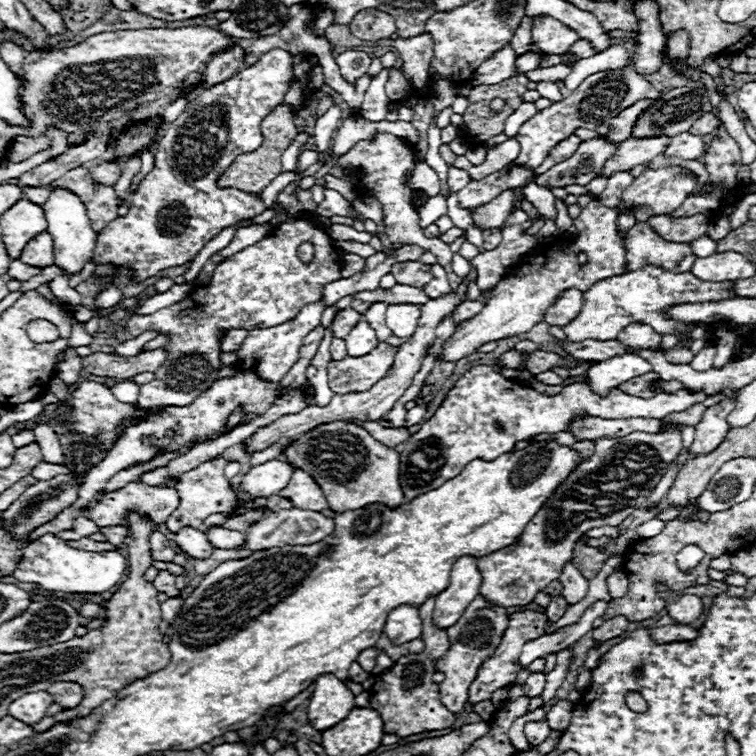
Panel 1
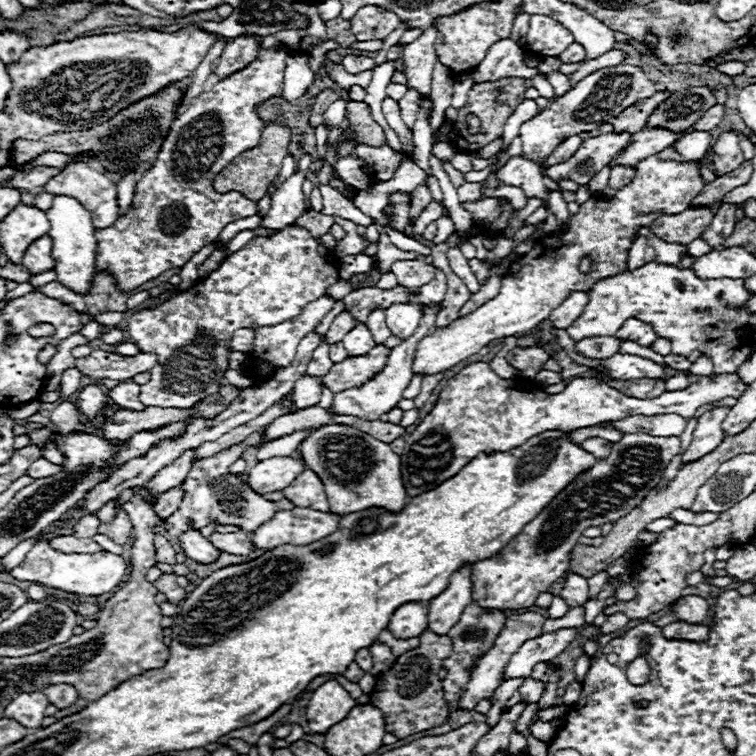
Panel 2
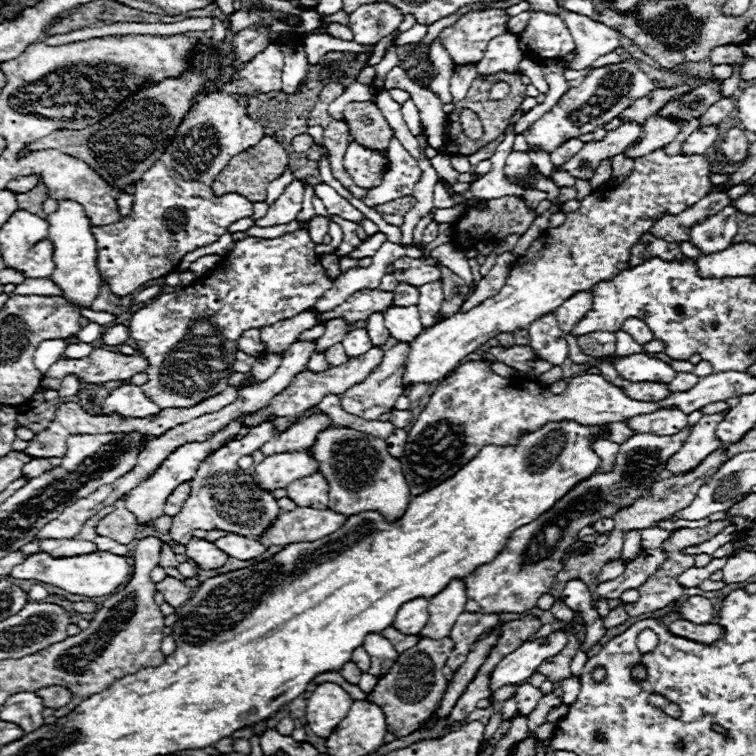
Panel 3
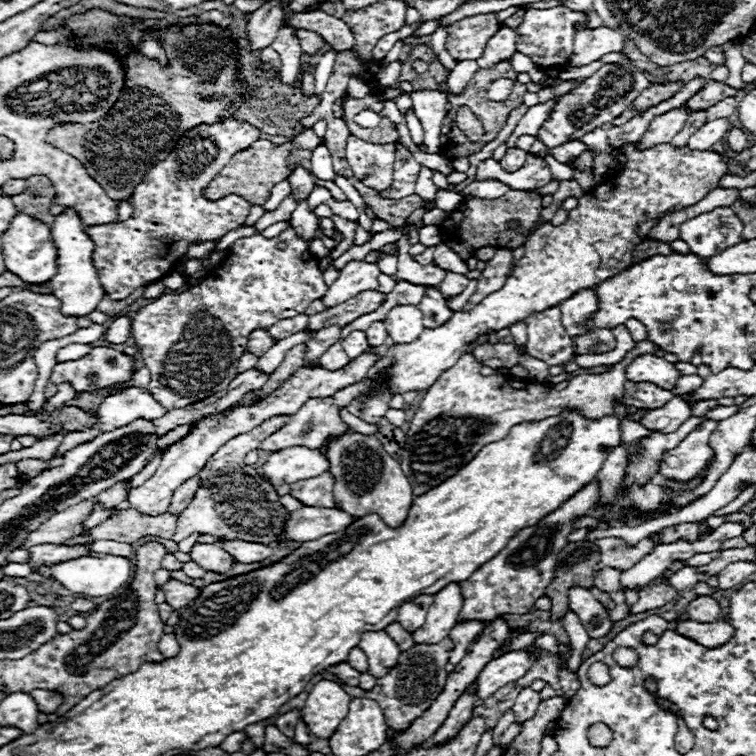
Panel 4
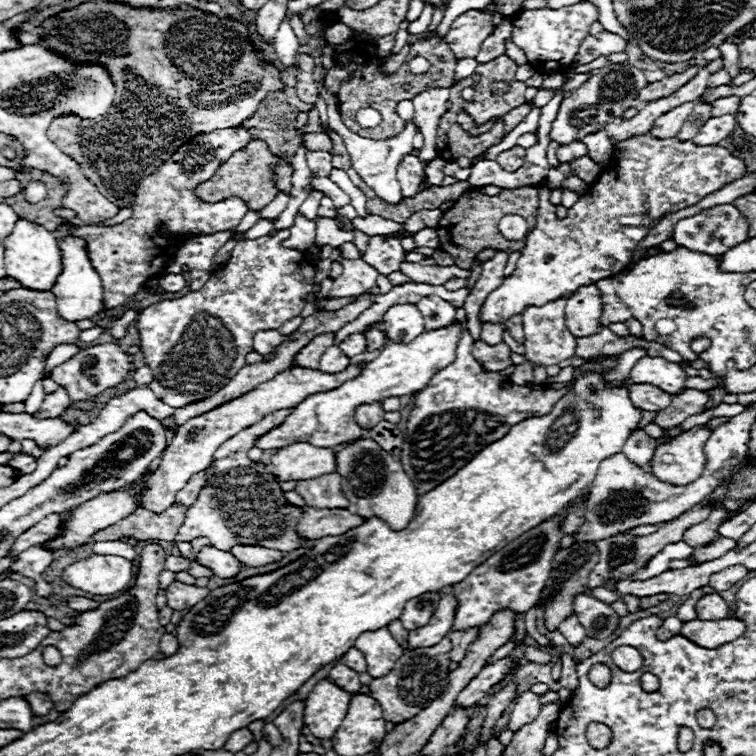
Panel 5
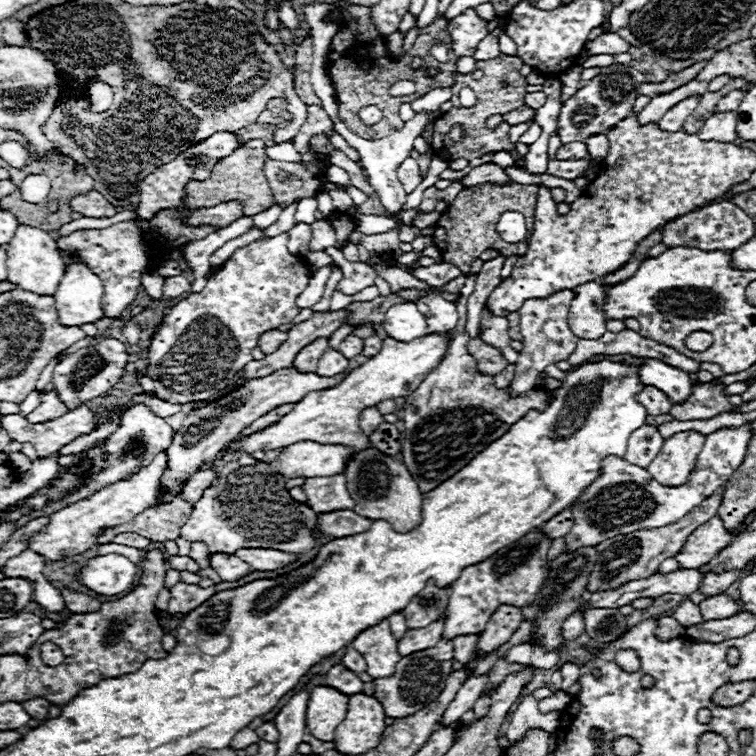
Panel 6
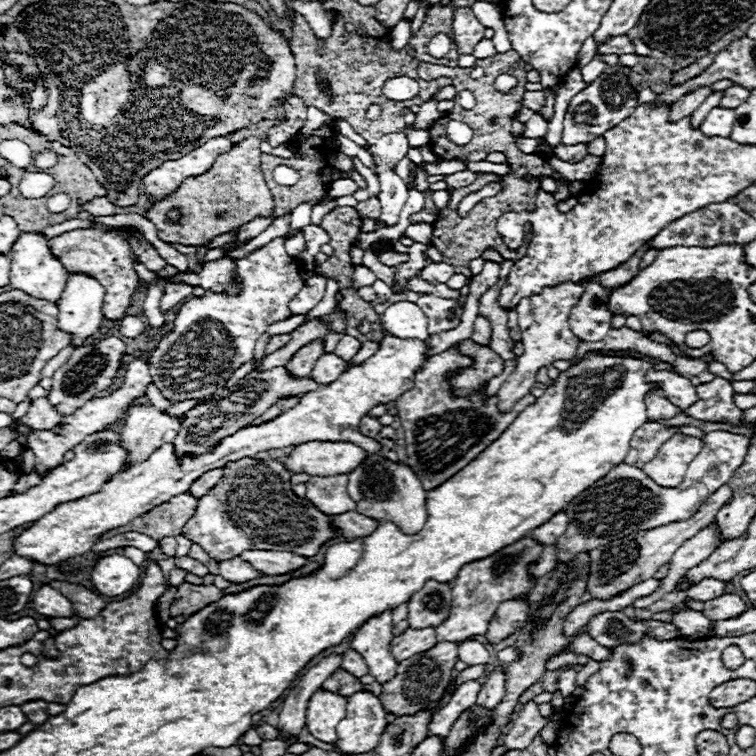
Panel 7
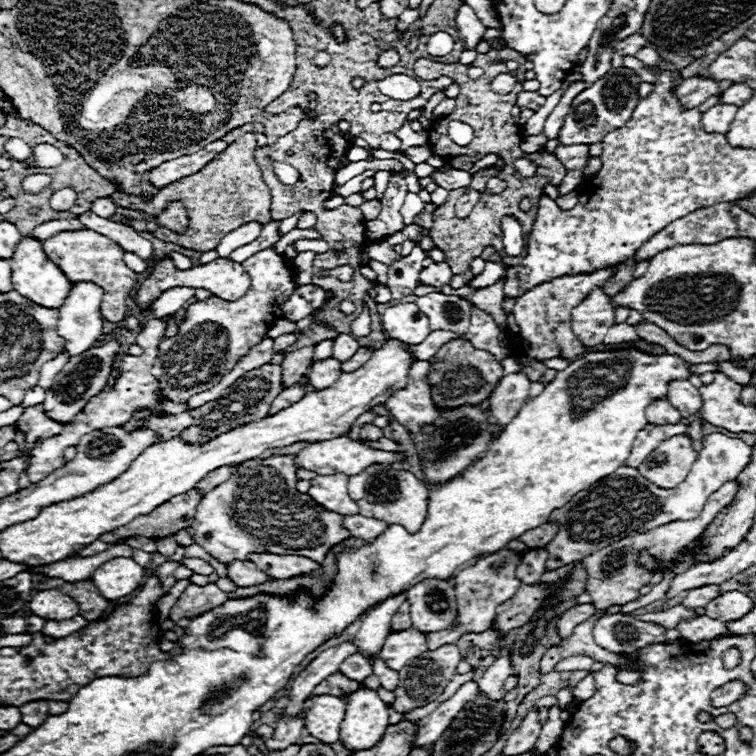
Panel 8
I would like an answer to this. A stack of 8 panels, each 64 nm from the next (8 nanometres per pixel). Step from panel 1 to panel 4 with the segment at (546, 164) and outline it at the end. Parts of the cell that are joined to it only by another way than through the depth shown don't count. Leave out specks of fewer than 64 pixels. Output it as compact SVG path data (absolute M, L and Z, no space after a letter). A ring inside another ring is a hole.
M572 140L572 142L568 142L568 144L562 144L562 146L552 148L552 156L554 156L558 162L568 164L572 158L580 156L580 152L584 152L584 150L586 150L586 144L584 144L584 142Z

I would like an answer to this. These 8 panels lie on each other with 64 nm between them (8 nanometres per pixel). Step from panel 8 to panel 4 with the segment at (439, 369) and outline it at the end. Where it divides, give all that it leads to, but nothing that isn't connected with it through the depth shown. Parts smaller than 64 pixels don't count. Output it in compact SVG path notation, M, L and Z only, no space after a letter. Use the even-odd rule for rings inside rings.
M476 344L474 358L490 368L512 368L518 364L518 356L522 354L514 344Z

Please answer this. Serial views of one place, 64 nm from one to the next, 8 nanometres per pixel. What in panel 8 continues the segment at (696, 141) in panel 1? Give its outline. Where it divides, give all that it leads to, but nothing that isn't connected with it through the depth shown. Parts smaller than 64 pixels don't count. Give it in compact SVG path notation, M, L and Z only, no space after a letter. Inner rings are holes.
M718 102L716 106L708 108L702 116L702 124L704 124L704 130L706 132L718 132L718 134L726 134L732 120L736 118L736 112L738 112L738 106L734 104L722 104Z

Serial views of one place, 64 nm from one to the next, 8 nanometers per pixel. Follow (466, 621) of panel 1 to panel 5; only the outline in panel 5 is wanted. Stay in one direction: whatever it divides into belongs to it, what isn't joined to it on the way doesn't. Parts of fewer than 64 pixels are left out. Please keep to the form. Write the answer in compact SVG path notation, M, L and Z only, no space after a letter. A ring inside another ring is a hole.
M476 628L466 630L466 632L450 632L448 638L452 640L452 646L454 646L452 652L450 652L450 660L452 660L452 662L464 660L466 650L468 650L468 646L476 640L476 636L478 636L478 630L476 630Z

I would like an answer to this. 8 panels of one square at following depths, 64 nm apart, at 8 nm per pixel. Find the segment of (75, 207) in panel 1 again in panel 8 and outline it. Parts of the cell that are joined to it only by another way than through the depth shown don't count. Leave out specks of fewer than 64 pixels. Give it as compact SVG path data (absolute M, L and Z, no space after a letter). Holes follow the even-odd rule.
M80 282L78 286L72 286L72 292L64 306L60 308L60 320L58 320L58 332L66 340L66 352L68 356L78 356L78 352L86 352L88 348L96 346L102 334L102 314L100 314L100 300L102 290L92 282Z

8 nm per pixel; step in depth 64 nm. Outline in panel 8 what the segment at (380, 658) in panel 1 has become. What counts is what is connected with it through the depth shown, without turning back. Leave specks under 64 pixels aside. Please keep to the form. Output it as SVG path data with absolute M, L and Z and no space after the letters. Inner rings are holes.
M406 592L388 598L386 602L382 602L378 608L374 608L362 622L360 632L356 634L356 644L360 646L360 654L370 656L372 652L380 650L380 644L384 642L384 638L390 634L388 626L392 622L394 612L400 608L400 604L406 600ZM376 660L376 664L372 666L374 668L374 674L380 678L380 684L382 684L382 688L386 688L386 690L396 690L396 686L398 686L398 682L400 682L400 676L398 676L398 672L394 672L394 670L390 670L384 662L380 662L380 660Z

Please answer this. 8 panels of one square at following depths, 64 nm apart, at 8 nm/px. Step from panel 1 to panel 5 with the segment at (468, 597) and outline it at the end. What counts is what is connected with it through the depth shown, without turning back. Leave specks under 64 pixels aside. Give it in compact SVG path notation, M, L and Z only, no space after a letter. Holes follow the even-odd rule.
M444 592L432 620L426 626L408 632L408 648L406 650L426 648L426 646L438 644L448 634L448 630L452 626L454 606L456 606L456 602L454 602L452 592Z

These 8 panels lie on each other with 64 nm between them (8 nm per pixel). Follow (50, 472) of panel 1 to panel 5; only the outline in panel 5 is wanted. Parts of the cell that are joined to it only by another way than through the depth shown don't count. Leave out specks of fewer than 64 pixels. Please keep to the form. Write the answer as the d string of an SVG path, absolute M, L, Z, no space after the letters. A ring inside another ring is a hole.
M23 453L15 454L8 463L8 465L17 470L21 475L32 473L36 469L36 464L36 458Z

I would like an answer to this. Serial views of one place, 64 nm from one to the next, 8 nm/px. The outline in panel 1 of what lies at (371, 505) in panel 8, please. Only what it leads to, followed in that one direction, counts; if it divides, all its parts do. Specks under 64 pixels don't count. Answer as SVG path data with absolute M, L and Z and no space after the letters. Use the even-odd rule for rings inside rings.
M338 420L316 426L314 430L294 440L294 444L286 450L284 458L298 470L304 470L314 476L330 508L338 514L346 510L358 510L368 504L384 504L388 508L398 508L406 500L400 488L400 454L380 444L364 428L352 422Z

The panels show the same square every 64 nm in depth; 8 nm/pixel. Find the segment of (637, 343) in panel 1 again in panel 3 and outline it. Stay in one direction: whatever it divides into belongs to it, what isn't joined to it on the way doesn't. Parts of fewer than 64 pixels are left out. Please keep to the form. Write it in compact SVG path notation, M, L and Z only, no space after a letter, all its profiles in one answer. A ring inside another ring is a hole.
M628 318L624 322L622 330L626 330L638 344L646 344L646 342L650 342L654 338L652 332L648 330L648 326L642 320L638 320L638 318Z

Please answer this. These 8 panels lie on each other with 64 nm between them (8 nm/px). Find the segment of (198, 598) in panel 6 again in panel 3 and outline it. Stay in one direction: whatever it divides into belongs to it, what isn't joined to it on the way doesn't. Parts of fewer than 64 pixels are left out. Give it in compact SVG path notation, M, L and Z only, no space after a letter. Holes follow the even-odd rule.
M170 576L164 578L162 582L158 582L156 588L164 594L166 602L168 602L170 606L174 606L174 608L184 606L184 604L192 598L192 588L188 588L186 584L182 584L180 580L170 578Z

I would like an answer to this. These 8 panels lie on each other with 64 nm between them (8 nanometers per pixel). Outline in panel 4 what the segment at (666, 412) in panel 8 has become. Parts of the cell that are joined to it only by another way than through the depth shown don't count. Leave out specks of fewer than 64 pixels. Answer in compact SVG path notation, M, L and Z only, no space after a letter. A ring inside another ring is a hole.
M624 384L624 392L626 392L626 404L630 406L638 406L638 408L646 408L646 410L654 410L654 408L662 408L664 404L668 404L668 400L674 398L672 392L658 388L656 384Z

